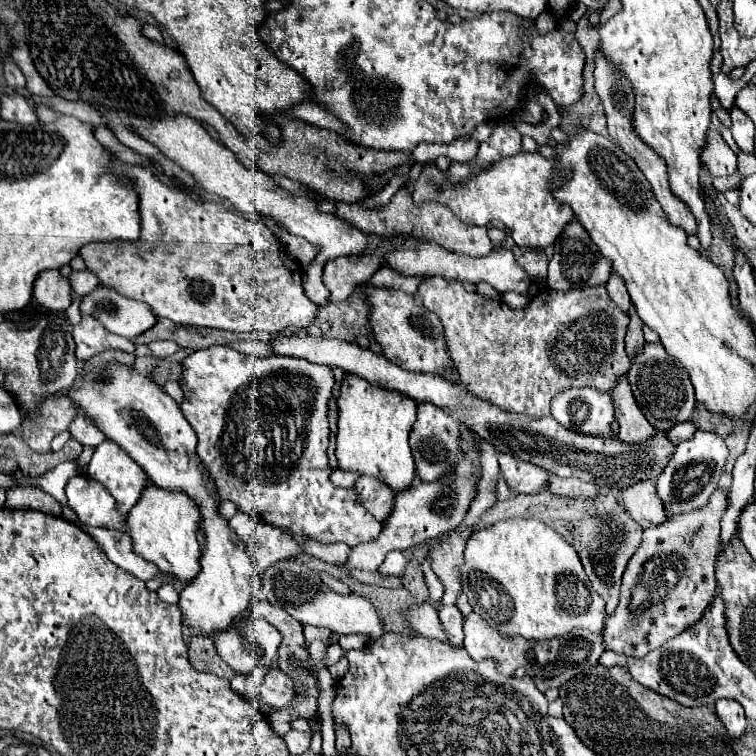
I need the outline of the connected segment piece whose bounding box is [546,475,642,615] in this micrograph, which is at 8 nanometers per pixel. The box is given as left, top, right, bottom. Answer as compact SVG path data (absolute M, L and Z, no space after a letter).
M550 475L550 483L546 489L550 489L556 495L562 495L562 497L588 499L594 505L592 513L584 515L578 521L566 523L564 529L566 529L566 533L570 533L572 527L580 527L580 535L584 535L584 543L572 541L572 545L578 551L578 557L588 573L592 587L606 601L606 613L612 615L618 605L620 581L622 581L622 573L626 569L626 563L628 563L630 555L634 555L634 551L638 549L638 545L642 541L642 527L626 513L626 509L622 505L618 505L612 489L600 489L592 483L582 483L578 479L560 479L554 475Z

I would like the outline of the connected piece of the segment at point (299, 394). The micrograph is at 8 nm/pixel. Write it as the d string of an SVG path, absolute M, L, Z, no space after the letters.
M214 345L184 359L184 401L180 409L196 431L196 455L216 483L220 501L232 501L240 511L290 533L298 541L312 537L324 545L340 541L346 545L360 545L376 539L382 525L362 507L352 487L340 489L330 481L332 469L326 449L330 437L328 399L332 397L332 387L334 375L328 373L326 365L280 355L250 357L226 345Z

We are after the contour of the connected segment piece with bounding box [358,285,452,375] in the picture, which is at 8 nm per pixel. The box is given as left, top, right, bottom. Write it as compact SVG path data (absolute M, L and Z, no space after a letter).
M370 285L358 287L366 295L366 303L370 305L370 327L374 339L382 345L384 357L408 371L418 373L436 373L442 375L444 369L452 367L452 361L448 357L448 349L444 347L442 327L438 315L428 311L424 305L414 303L414 297L398 291L398 289L378 289Z

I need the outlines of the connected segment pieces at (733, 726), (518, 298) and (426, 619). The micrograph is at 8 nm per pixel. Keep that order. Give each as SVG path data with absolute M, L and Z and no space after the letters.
M728 699L716 701L716 715L722 721L722 725L728 731L732 741L738 741L746 733L748 723L746 723L746 715L744 715L744 709L740 707L740 703L728 701Z
M508 291L508 293L502 293L502 301L512 309L524 309L528 305L530 297L522 295L522 293L516 293L516 291Z
M430 603L422 605L410 605L404 611L404 617L414 629L420 629L420 635L432 637L432 639L442 639L446 641L446 633L442 629L442 623L438 619L438 611Z

